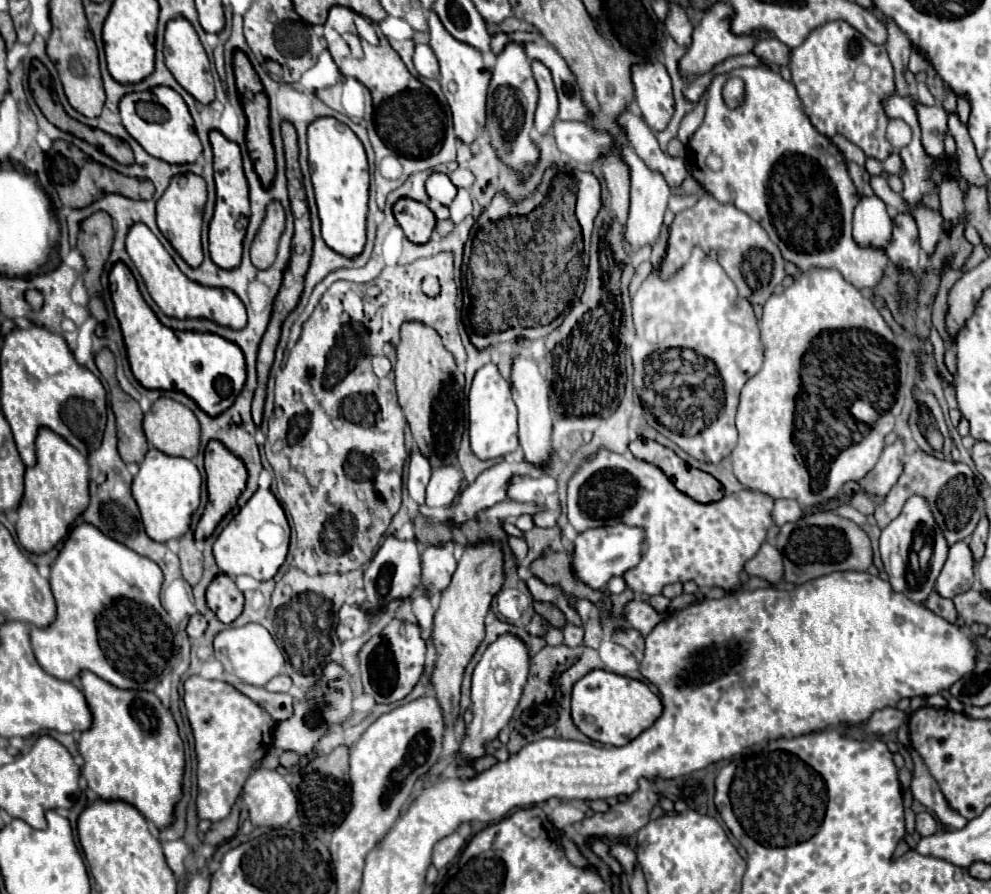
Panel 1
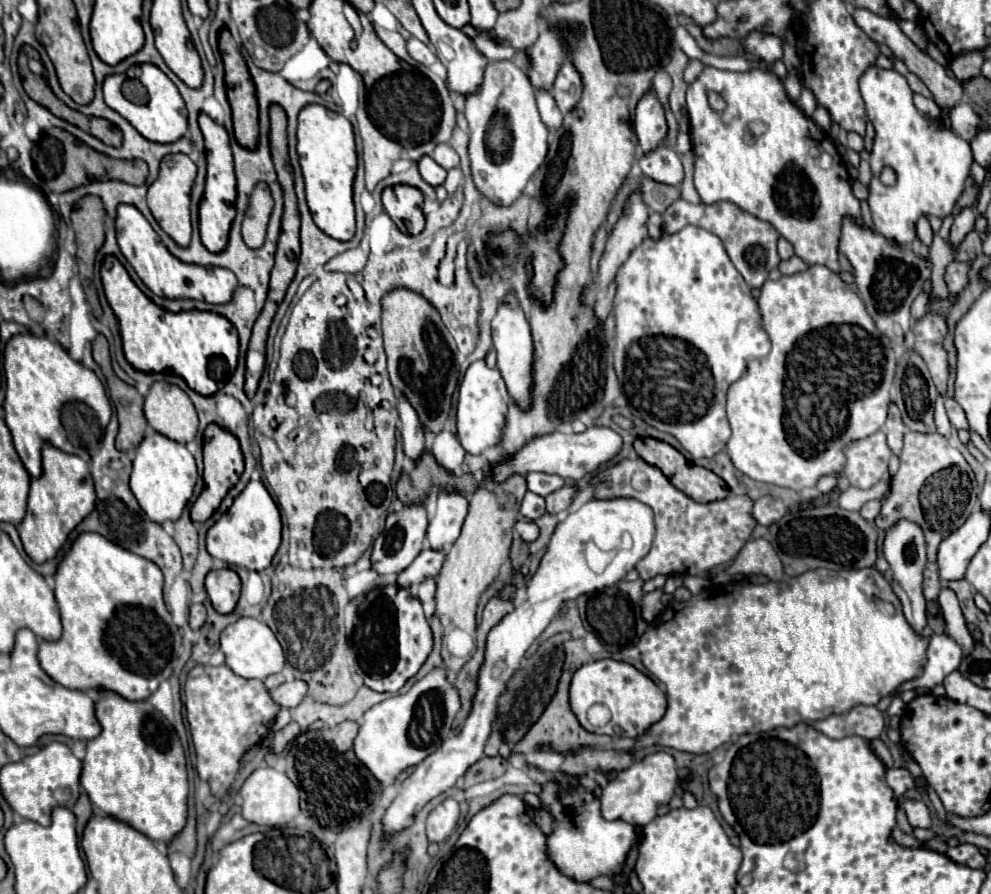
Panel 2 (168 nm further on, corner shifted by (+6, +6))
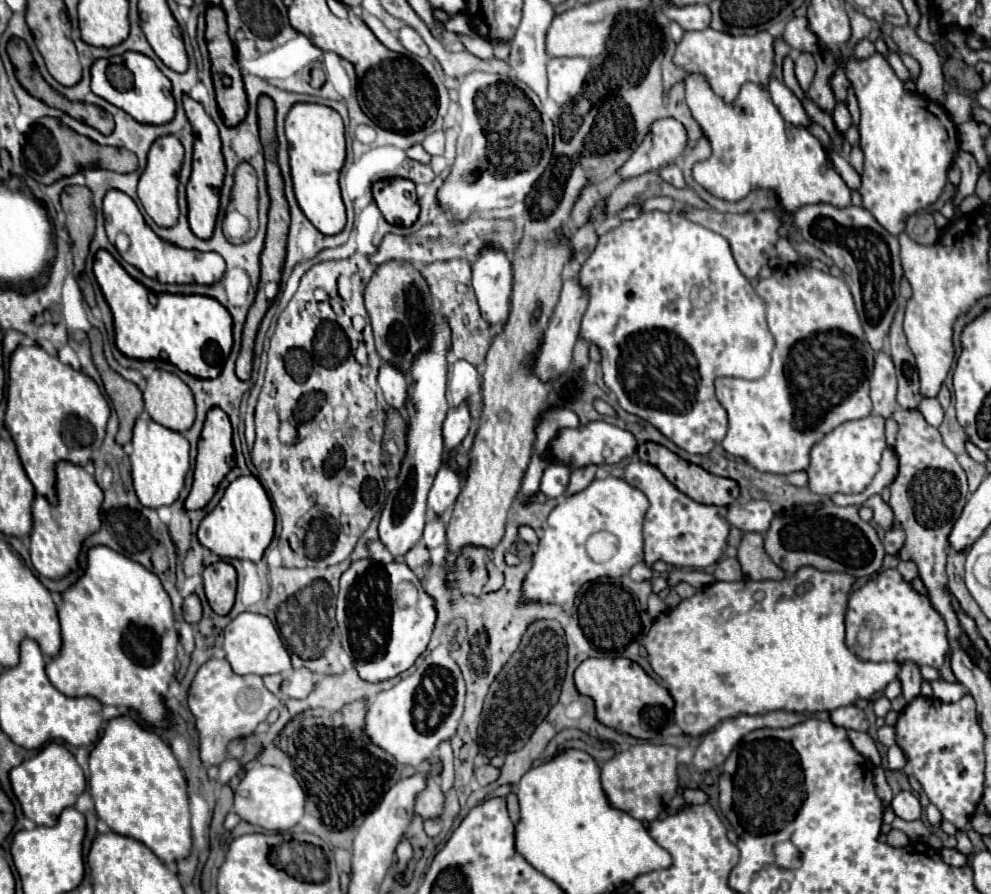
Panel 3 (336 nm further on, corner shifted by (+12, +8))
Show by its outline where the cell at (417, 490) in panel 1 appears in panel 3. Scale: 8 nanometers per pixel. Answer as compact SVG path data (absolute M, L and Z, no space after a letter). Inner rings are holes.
M385 363L381 369L379 369L379 387L383 391L383 397L387 401L389 407L393 409L403 409L405 407L405 397L407 397L407 385L405 385L405 377L403 373Z

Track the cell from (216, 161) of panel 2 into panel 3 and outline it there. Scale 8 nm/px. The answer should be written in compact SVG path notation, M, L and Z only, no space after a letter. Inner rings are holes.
M185 95L183 97L183 107L185 107L187 119L189 119L191 127L193 127L193 135L195 135L193 175L191 175L189 185L187 185L189 225L191 225L191 231L199 239L209 239L213 235L215 219L217 219L217 213L219 213L219 193L217 193L217 189L221 189L221 185L223 185L223 173L225 173L225 161L223 161L223 153L221 153L221 139L219 139L217 125L205 113L205 109L201 107L201 103L197 103L189 95Z

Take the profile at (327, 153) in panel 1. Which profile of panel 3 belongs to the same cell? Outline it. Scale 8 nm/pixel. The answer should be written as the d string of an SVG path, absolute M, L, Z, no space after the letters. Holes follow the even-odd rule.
M297 103L285 119L291 175L297 203L305 217L323 233L337 235L345 227L345 205L339 191L339 171L345 163L345 127L341 115L325 105Z

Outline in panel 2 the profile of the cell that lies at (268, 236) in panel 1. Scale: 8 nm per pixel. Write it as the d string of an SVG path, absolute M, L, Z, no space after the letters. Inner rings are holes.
M257 183L251 197L249 205L245 211L245 219L241 225L241 235L247 247L255 249L263 245L265 231L267 231L267 219L273 211L273 197L267 187L267 183Z

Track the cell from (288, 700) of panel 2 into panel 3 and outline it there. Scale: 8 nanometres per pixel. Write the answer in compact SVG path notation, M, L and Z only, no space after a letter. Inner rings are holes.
M297 669L281 683L281 693L289 699L305 699L313 689L313 673L309 669Z

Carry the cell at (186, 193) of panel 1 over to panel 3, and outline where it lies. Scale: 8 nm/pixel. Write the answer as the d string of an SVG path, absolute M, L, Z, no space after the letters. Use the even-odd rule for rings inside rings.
M167 135L157 139L151 145L149 161L145 173L139 179L137 195L147 211L147 215L161 227L173 227L179 221L179 205L177 205L177 185L179 185L179 171L183 165L183 145L175 135Z

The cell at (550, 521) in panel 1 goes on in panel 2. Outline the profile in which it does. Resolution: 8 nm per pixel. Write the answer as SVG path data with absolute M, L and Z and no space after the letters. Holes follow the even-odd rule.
M569 483L569 485L561 487L559 491L553 491L551 495L547 495L545 497L545 501L547 501L547 513L557 515L557 513L565 511L571 505L573 497L577 495L577 491L579 491L579 487L573 485L573 483Z

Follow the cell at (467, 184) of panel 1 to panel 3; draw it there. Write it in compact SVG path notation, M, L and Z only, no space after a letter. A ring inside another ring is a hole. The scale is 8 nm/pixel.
M441 131L431 133L429 137L425 137L423 147L429 155L443 155L445 153L445 135Z

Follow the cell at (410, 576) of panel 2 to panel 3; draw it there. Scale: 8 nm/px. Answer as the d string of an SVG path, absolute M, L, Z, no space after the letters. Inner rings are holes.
M431 517L427 521L425 531L423 531L423 543L427 545L427 549L435 549L445 543L445 525L441 519Z

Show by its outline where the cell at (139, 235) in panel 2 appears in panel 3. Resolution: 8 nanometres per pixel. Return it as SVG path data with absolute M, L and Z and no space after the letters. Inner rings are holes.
M107 191L105 199L103 199L103 215L105 215L105 229L107 229L107 237L111 243L115 243L115 237L119 233L125 233L129 237L129 249L121 253L121 257L131 263L133 267L137 267L143 275L157 279L159 283L179 283L179 285L187 285L187 283L197 283L197 285L215 285L217 281L221 281L223 273L225 273L225 261L221 255L217 253L201 253L201 251L187 251L187 249L179 249L171 243L165 243L163 239L159 239L151 227L145 223L139 207L135 205L135 201L121 193L121 191Z

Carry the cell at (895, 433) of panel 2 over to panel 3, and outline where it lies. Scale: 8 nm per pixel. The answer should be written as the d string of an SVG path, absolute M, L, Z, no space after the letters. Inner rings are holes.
M877 353L875 357L875 369L871 377L871 401L873 401L873 413L889 419L893 417L897 403L895 403L895 393L897 393L897 379L895 379L895 367L889 355Z

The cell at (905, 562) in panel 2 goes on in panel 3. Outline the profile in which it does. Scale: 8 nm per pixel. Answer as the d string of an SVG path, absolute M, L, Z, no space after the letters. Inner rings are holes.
M907 661L905 665L901 665L897 677L899 677L901 685L903 685L903 697L907 699L907 703L913 701L921 693L921 683L923 683L919 667Z

